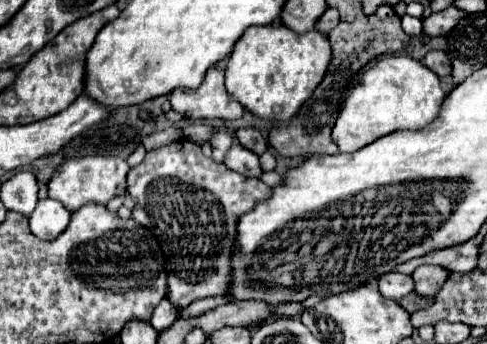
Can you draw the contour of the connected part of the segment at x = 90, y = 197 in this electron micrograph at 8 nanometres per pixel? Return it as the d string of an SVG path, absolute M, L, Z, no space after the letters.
M81 157L81 159L69 159L65 161L49 179L49 197L63 203L71 213L83 207L85 203L101 203L107 205L111 199L126 194L127 173L129 165L121 157Z

